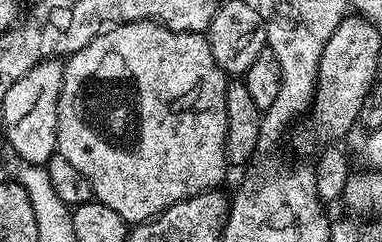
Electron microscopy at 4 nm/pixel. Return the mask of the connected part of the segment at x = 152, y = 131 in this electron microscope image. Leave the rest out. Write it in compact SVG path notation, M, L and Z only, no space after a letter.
M127 21L122 27L112 27L104 35L92 39L88 47L67 58L63 64L60 99L58 100L58 148L56 150L72 167L87 176L92 183L95 200L98 200L112 211L116 211L127 224L141 224L153 220L168 207L189 197L207 192L211 187L218 187L226 177L228 162L226 160L226 86L227 78L214 61L210 45L200 33L177 33L168 31L155 21Z

